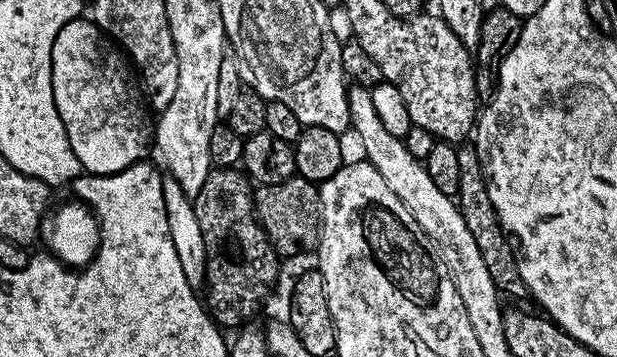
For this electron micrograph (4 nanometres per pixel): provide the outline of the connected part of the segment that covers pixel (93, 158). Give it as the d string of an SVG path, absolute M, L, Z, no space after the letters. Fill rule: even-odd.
M80 16L57 32L57 40L53 40L51 53L51 83L53 84L53 100L57 104L57 112L65 124L65 132L69 136L69 144L73 152L77 152L77 160L83 165L88 175L116 174L140 161L149 150L153 138L153 130L147 126L147 114L140 87L133 77L132 67L128 59L121 53L120 47L108 38L94 21Z

